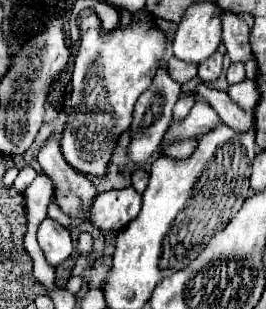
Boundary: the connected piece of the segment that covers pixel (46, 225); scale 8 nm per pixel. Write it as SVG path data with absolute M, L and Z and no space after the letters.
M52 218L42 220L42 224L38 228L38 244L44 250L44 254L52 266L58 266L66 258L70 258L70 254L74 252L70 232L64 226L60 226L58 222L54 222Z

